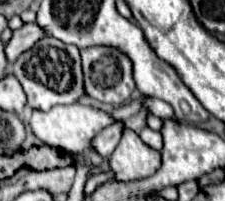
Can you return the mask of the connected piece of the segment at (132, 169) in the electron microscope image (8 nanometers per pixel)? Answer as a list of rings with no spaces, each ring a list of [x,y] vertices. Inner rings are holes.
[[[125,127],[121,143],[109,157],[109,167],[119,183],[147,179],[161,167],[161,153],[147,147],[135,131]]]

